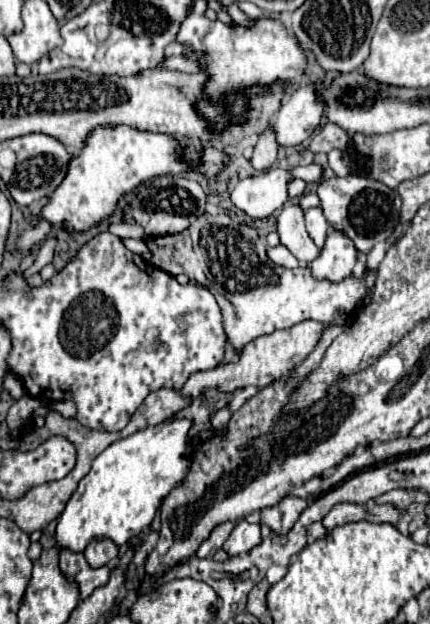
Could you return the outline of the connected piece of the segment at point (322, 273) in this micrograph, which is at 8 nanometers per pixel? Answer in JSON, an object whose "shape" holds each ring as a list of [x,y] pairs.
{"shape":[[[331,229],[325,247],[321,249],[319,257],[311,263],[311,273],[315,279],[327,279],[339,283],[353,273],[355,261],[357,261],[357,249],[353,247],[353,241],[341,231]]]}

